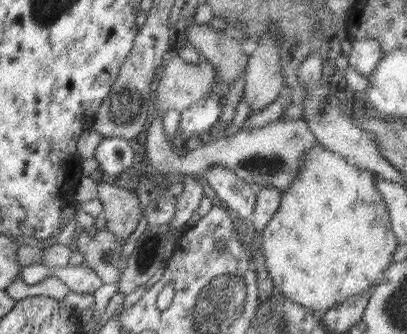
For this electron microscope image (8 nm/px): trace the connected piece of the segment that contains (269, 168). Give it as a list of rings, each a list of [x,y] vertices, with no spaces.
[[[155,112],[153,119],[148,129],[147,141],[143,146],[143,153],[145,153],[144,168],[150,172],[150,176],[157,176],[157,173],[167,176],[182,173],[186,176],[193,176],[195,179],[201,179],[205,174],[205,169],[209,166],[221,166],[231,169],[241,181],[253,185],[257,189],[271,187],[271,189],[277,189],[277,191],[283,193],[289,189],[289,185],[299,175],[307,151],[318,144],[305,119],[296,121],[279,119],[267,123],[261,128],[251,130],[240,128],[230,137],[213,139],[208,141],[204,147],[193,149],[189,153],[186,151],[181,153],[172,146],[172,143],[163,133],[163,115],[158,117],[158,113]]]

